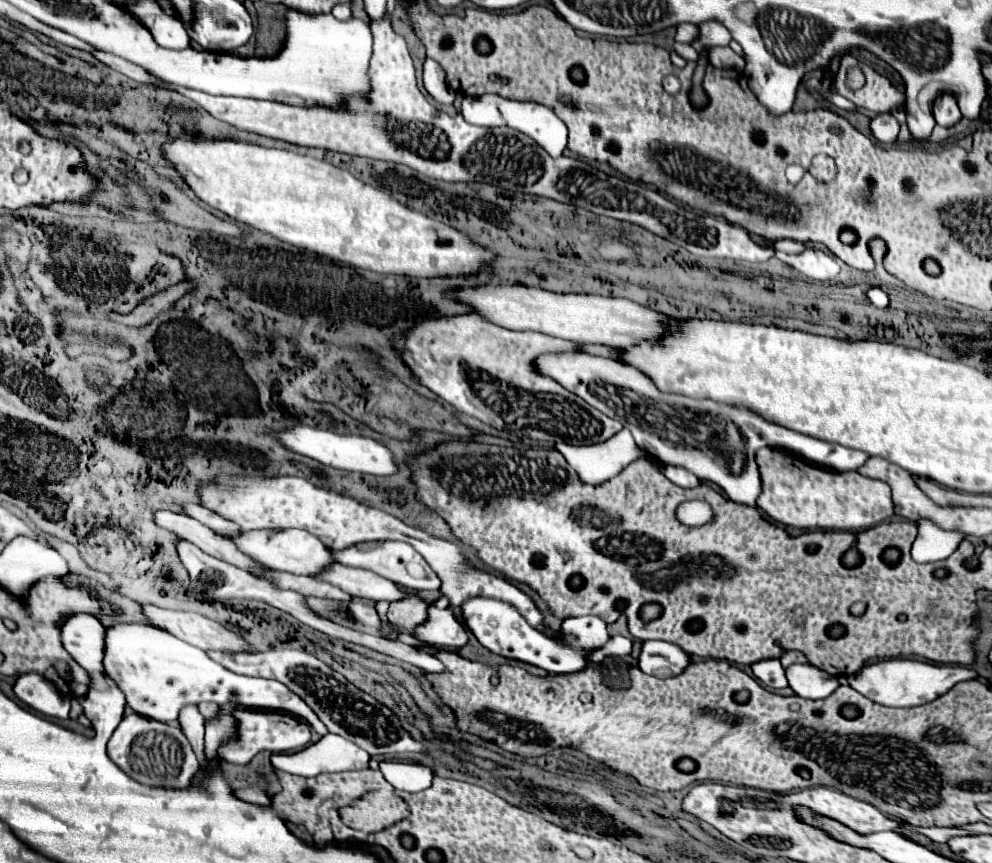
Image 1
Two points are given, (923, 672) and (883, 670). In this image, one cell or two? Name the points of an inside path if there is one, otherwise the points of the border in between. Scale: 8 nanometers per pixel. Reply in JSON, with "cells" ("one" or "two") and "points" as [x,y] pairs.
{"cells":"one","points":[[903,669]]}

